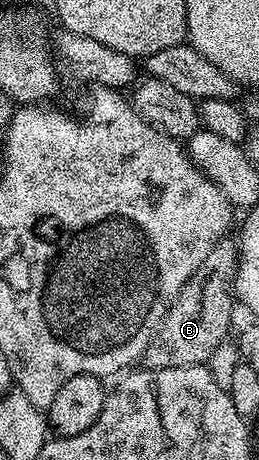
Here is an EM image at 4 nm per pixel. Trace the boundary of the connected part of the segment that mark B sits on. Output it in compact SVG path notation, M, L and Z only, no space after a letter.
M232 237L220 239L215 249L207 253L203 265L199 265L187 285L183 285L179 297L175 297L165 320L161 322L160 329L147 345L143 356L146 368L158 371L208 364L215 349L219 349L219 345L230 338L229 326L233 323L233 307L235 308L235 292L231 280L237 273L238 254L238 240Z

